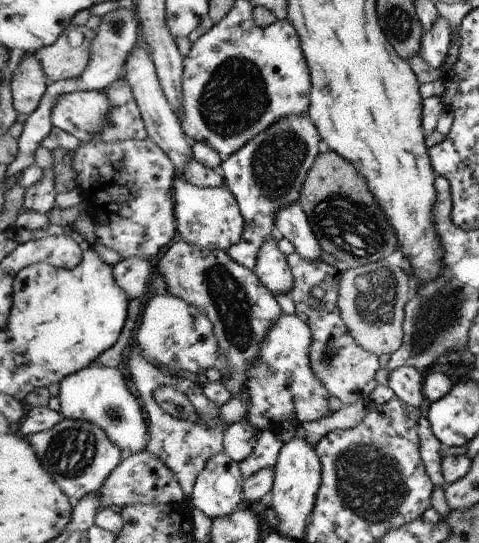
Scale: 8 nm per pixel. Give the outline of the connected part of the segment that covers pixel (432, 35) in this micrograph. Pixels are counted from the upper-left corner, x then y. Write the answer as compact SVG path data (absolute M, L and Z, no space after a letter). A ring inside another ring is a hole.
M443 16L437 18L437 22L423 34L423 48L419 50L421 58L431 68L439 68L445 58L447 58L447 50L449 50L449 40L451 40L451 32L447 28L449 20Z

